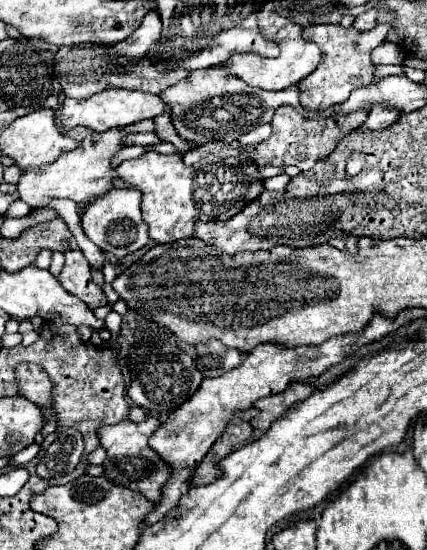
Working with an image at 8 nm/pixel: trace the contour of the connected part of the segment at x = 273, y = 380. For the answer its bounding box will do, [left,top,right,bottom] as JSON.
[143,313,401,525]

